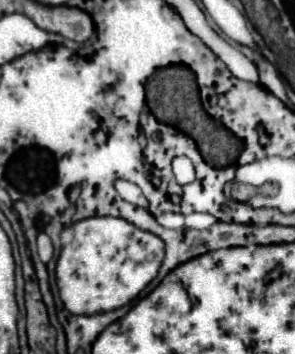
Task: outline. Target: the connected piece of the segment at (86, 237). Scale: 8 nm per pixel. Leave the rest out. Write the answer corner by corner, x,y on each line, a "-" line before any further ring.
92,216
74,224
74,240
62,248
56,276
64,306
72,314
96,314
116,310
134,300
158,274
164,258
164,242
134,224
112,218

